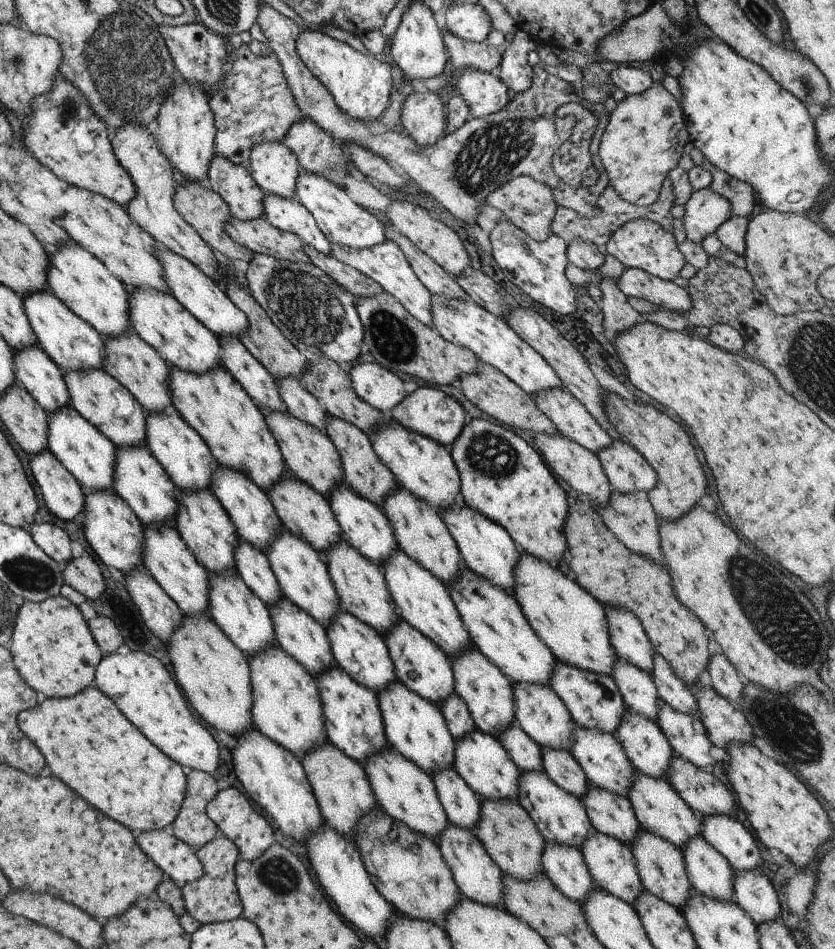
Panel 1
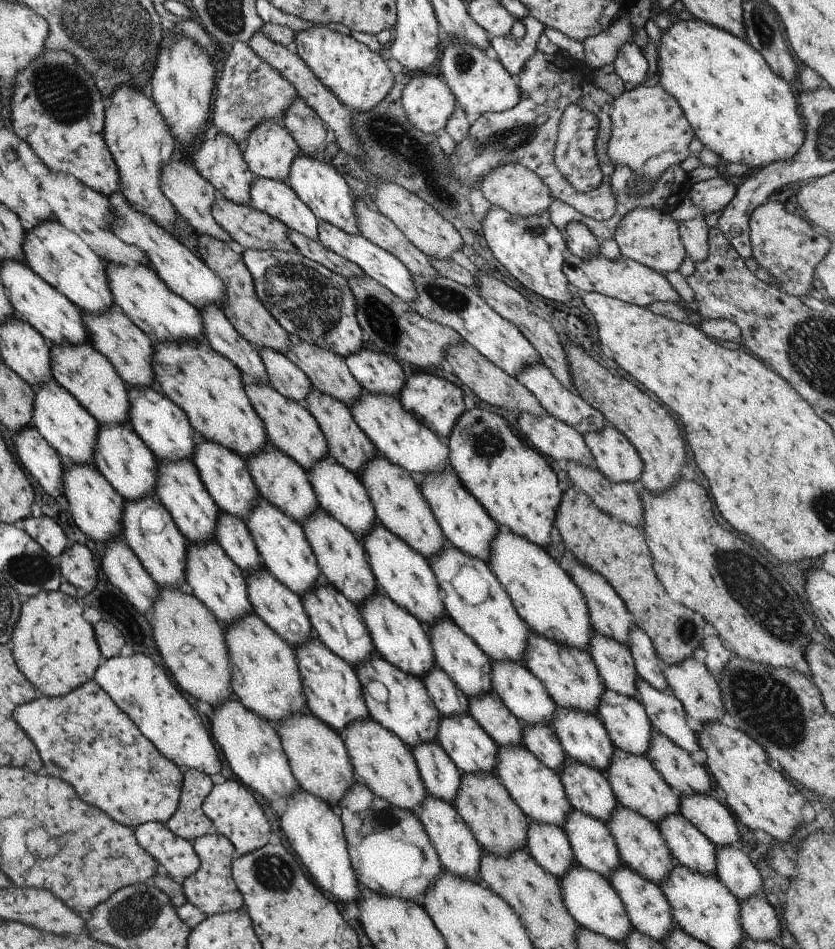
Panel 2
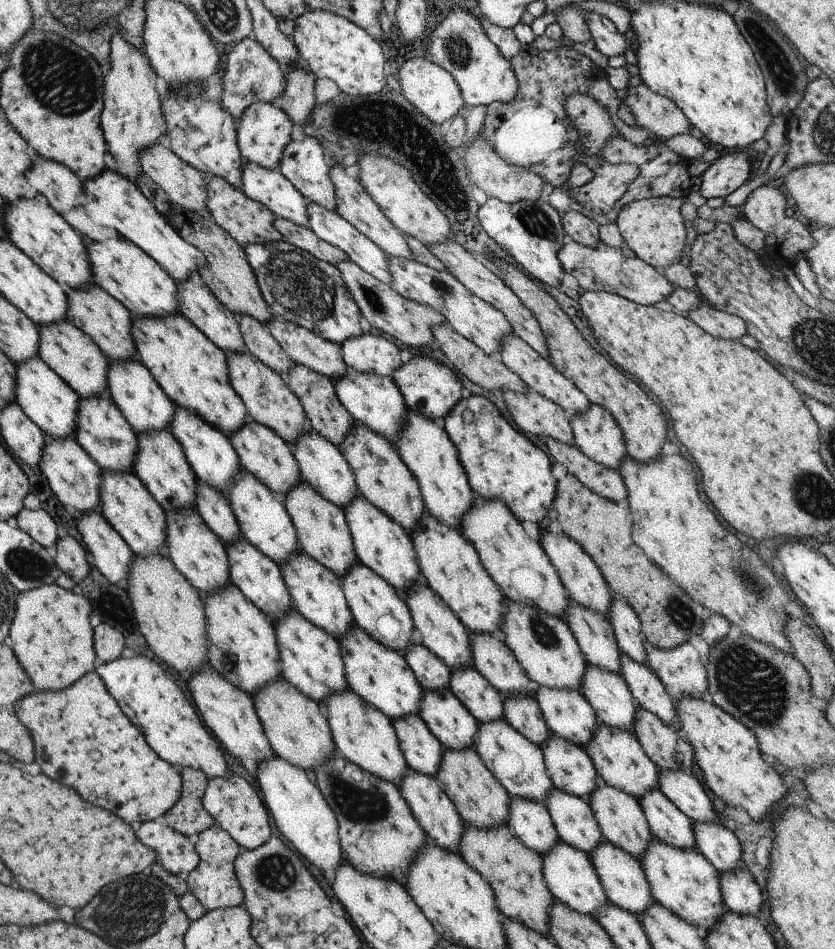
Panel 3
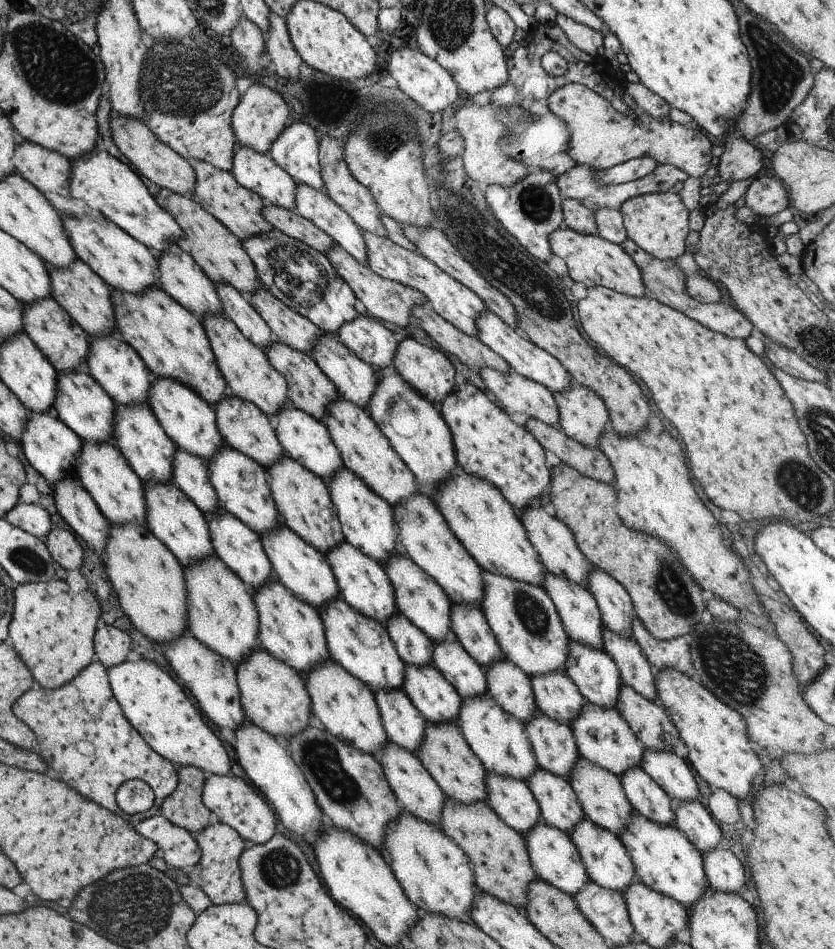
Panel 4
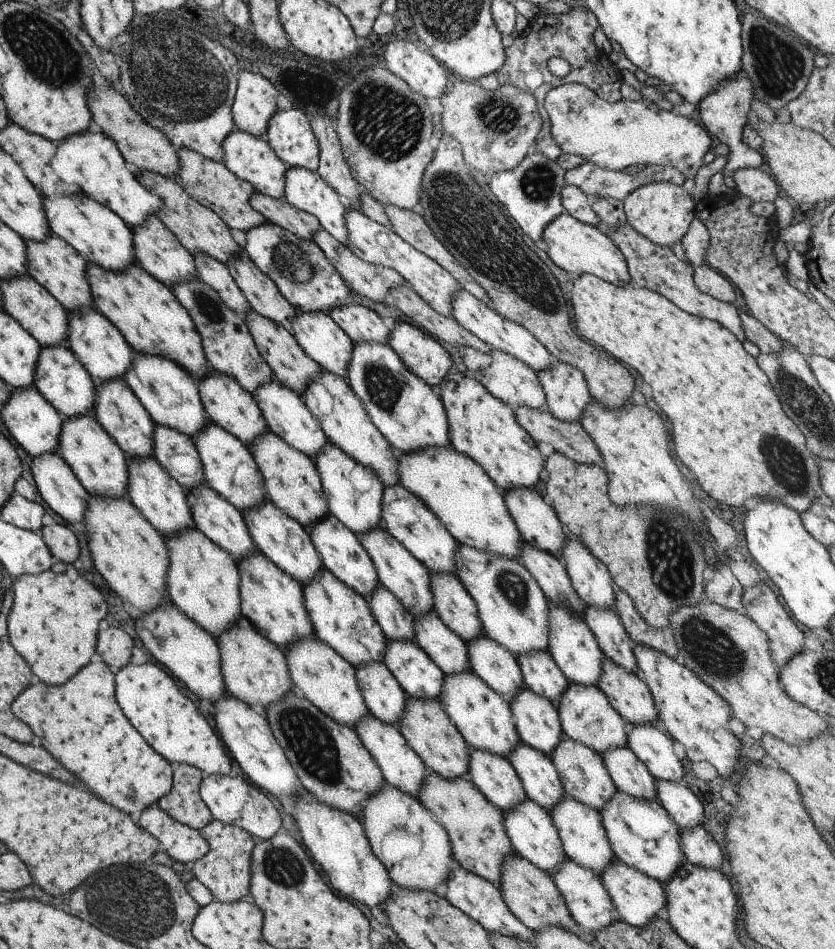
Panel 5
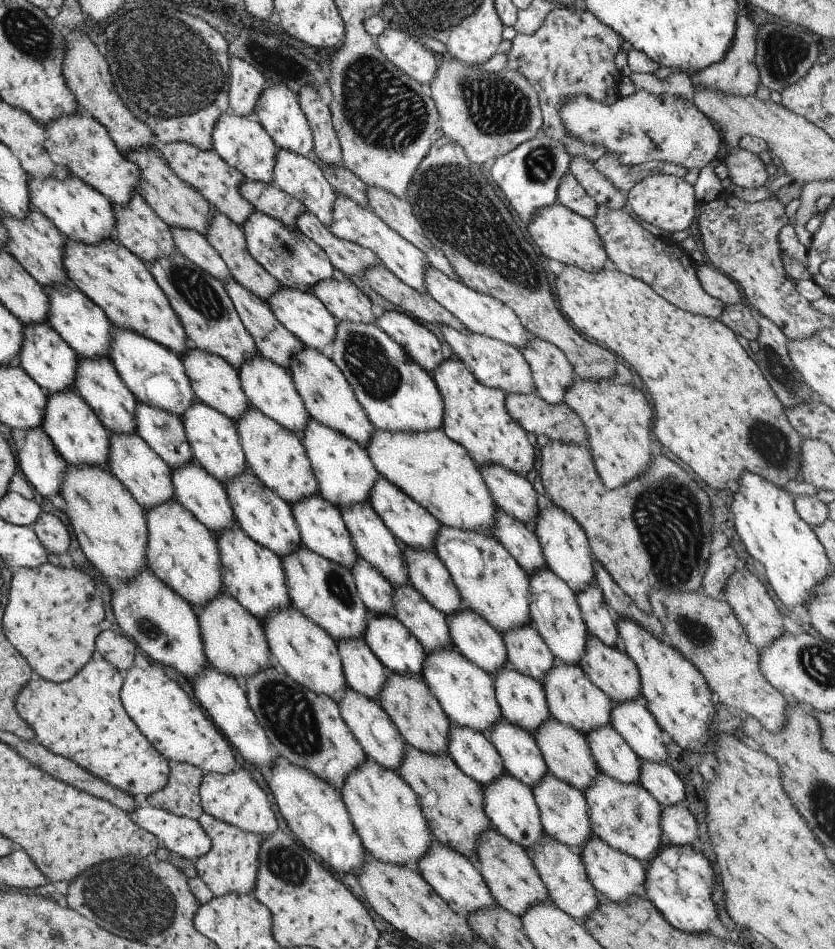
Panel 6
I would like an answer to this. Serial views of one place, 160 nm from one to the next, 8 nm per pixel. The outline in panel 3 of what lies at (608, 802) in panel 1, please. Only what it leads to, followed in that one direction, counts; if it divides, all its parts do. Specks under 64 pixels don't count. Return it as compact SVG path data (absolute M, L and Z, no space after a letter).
M551 734L538 747L552 786L586 800L596 785L597 774L585 750Z

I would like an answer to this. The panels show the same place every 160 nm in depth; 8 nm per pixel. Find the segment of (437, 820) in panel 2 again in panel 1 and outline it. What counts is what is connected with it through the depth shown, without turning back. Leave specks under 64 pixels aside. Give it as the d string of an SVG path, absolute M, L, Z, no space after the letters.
M448 822L438 834L436 842L443 862L450 870L460 894L487 906L503 908L502 884L500 881L503 874L500 868L489 858L473 831Z

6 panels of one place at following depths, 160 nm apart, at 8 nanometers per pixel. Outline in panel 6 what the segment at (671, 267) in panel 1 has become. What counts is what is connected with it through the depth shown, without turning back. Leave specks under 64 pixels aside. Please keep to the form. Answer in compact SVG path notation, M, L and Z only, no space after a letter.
M649 174L637 182L625 195L626 202L639 220L642 220L669 234L688 229L695 218L696 200L691 185L684 178L665 176L665 174Z

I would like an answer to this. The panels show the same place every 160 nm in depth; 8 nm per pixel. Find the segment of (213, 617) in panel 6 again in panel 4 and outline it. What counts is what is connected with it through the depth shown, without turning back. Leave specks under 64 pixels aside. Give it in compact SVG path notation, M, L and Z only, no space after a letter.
M263 648L252 650L236 668L236 683L245 720L273 736L288 739L307 724L310 710L309 695L303 678L296 670L269 654Z

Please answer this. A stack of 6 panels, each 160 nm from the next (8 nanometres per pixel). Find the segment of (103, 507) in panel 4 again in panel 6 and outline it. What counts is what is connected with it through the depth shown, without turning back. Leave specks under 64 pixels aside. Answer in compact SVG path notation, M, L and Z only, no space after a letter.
M74 389L48 394L45 413L40 428L67 465L85 464L89 468L96 464L101 468L107 468L109 432L99 423L95 414Z

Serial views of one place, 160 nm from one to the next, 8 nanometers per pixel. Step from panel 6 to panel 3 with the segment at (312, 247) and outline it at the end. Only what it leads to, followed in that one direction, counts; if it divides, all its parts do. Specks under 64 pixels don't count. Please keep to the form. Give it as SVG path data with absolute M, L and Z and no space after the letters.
M281 241L253 243L243 250L271 317L295 323L339 346L346 338L361 334L361 313L335 266L300 248L293 252Z

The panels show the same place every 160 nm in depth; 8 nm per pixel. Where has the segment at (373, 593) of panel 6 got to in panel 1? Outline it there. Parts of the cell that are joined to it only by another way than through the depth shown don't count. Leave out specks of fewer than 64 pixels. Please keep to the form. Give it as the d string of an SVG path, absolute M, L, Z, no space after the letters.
M454 692L449 693L448 697L442 700L439 708L453 740L460 739L465 733L476 728L466 704Z

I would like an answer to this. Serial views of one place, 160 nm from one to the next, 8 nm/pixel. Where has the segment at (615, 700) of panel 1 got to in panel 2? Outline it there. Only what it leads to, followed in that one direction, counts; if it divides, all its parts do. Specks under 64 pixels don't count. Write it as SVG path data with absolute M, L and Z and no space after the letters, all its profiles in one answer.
M529 630L522 664L541 682L556 706L595 714L599 695L605 688L587 650L556 643L553 639Z

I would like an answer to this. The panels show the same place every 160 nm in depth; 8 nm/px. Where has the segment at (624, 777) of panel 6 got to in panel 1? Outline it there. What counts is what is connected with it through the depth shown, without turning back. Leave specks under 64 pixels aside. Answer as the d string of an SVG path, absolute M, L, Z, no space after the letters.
M692 836L680 846L693 891L720 901L733 900L730 864L703 837Z

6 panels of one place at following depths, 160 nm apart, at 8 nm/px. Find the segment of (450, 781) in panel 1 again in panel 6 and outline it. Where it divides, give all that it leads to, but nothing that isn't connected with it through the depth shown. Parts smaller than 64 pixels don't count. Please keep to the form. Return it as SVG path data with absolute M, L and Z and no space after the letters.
M362 638L337 643L341 668L351 690L379 702L381 688L385 688L388 672L371 653Z

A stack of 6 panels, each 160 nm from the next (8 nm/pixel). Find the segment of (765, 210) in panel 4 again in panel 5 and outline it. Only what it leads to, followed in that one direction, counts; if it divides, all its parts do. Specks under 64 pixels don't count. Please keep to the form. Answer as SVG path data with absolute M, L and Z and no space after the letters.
M740 168L733 172L734 189L737 194L747 197L751 202L769 201L782 195L778 183L771 175L756 168Z

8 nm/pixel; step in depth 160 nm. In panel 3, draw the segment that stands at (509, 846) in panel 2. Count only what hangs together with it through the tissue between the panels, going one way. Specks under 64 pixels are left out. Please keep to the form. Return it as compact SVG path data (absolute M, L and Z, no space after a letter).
M442 746L442 750L440 765L434 777L440 782L442 791L453 803L463 822L480 829L505 825L509 795L485 768L474 748L471 746L453 750Z

